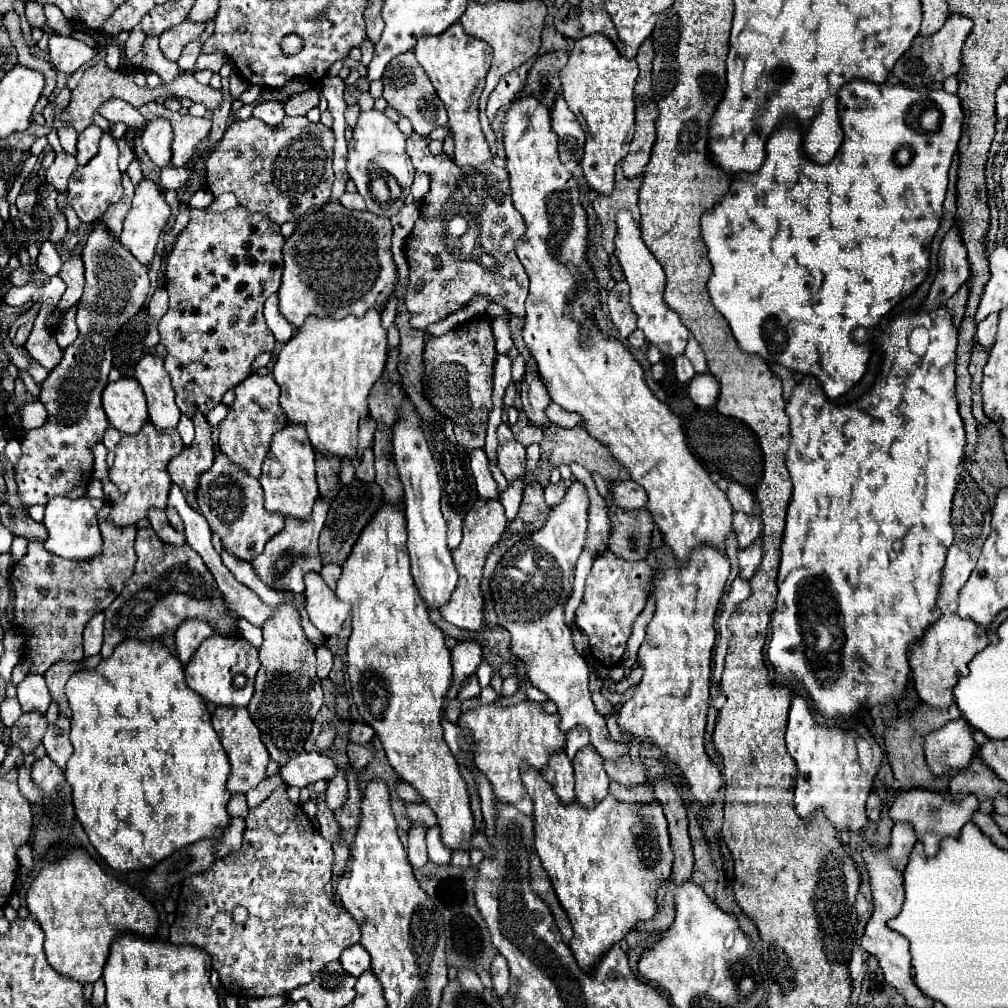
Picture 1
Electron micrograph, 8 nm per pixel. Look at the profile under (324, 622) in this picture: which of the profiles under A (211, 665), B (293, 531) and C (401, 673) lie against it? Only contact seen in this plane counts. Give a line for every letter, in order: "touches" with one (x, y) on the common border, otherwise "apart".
A: apart
B: touches (306, 574)
C: touches (343, 601)

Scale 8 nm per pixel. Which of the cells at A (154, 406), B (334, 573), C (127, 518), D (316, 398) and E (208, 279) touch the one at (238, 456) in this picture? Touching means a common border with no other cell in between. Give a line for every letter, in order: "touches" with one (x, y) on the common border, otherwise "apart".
A: apart
B: apart
C: apart
D: touches (278, 398)
E: touches (242, 381)

